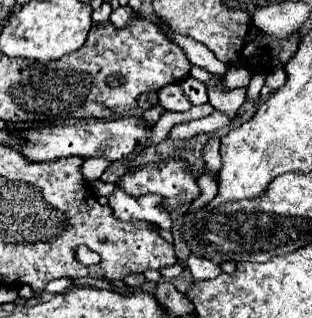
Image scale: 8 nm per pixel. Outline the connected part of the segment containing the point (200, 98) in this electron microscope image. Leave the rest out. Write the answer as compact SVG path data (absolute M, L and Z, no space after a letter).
M186 76L186 80L180 82L180 88L184 92L184 96L194 104L194 106L200 106L200 104L206 104L208 102L208 94L206 94L206 86L192 78L192 76Z

